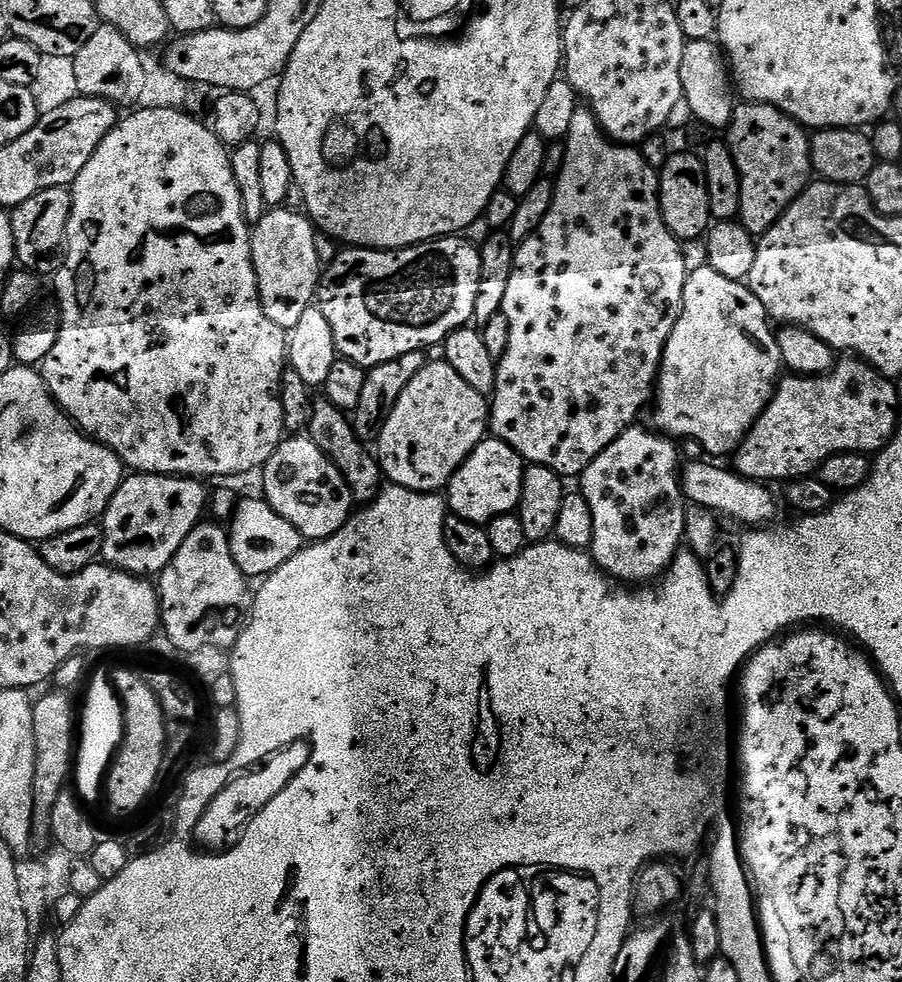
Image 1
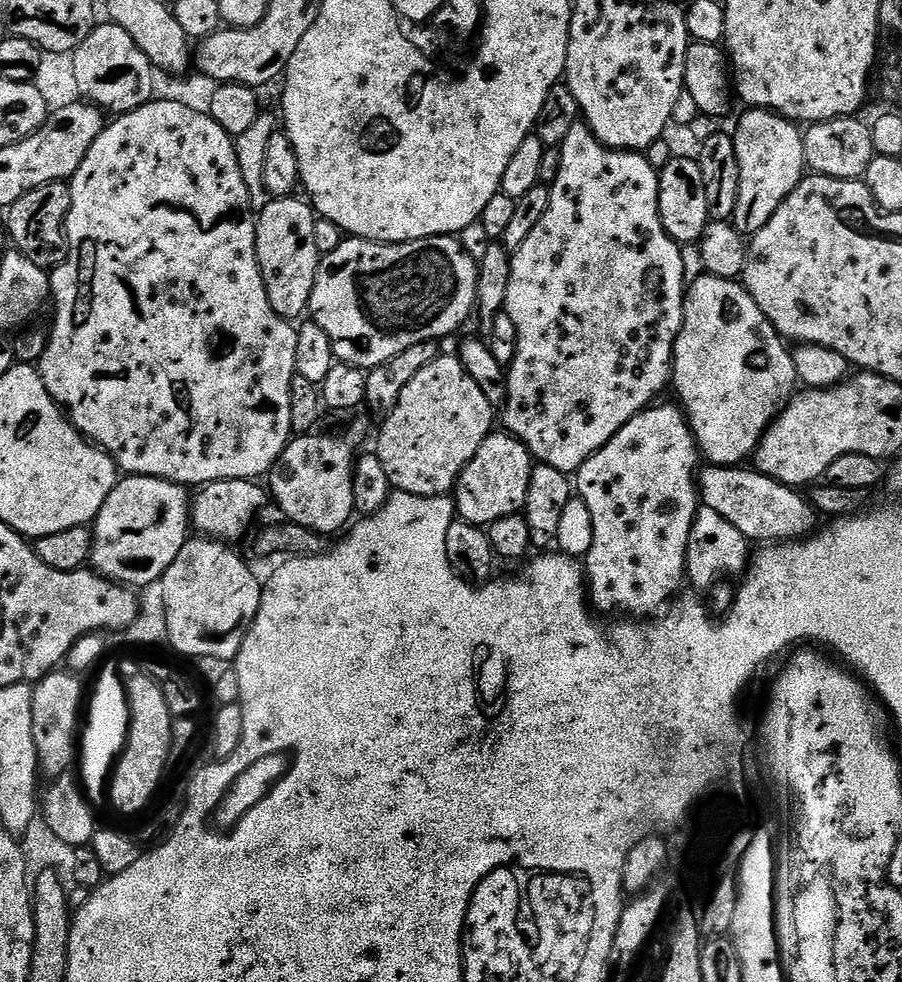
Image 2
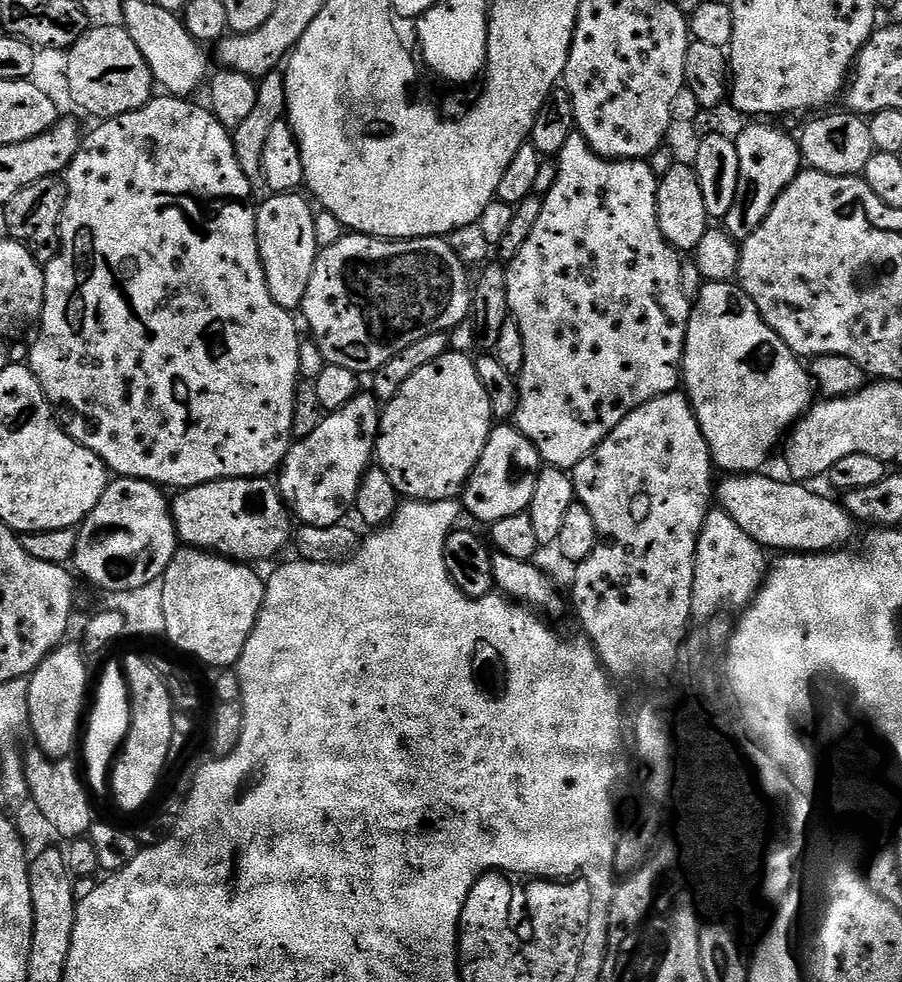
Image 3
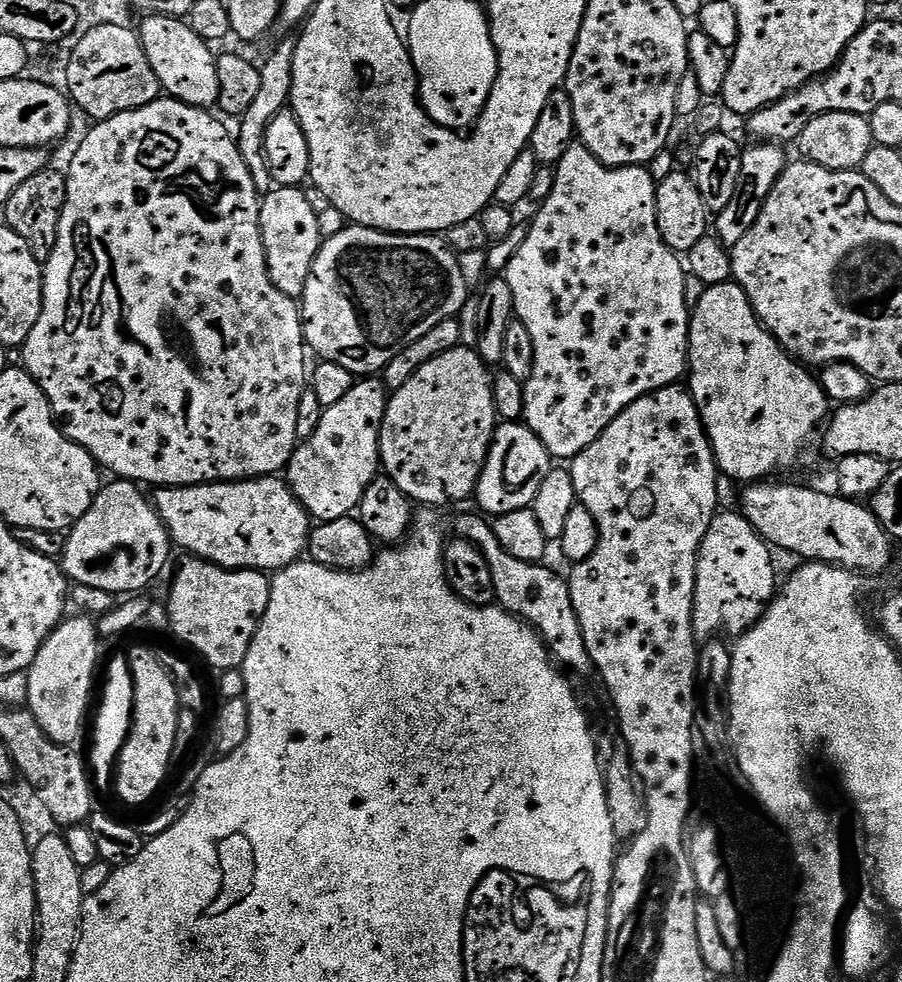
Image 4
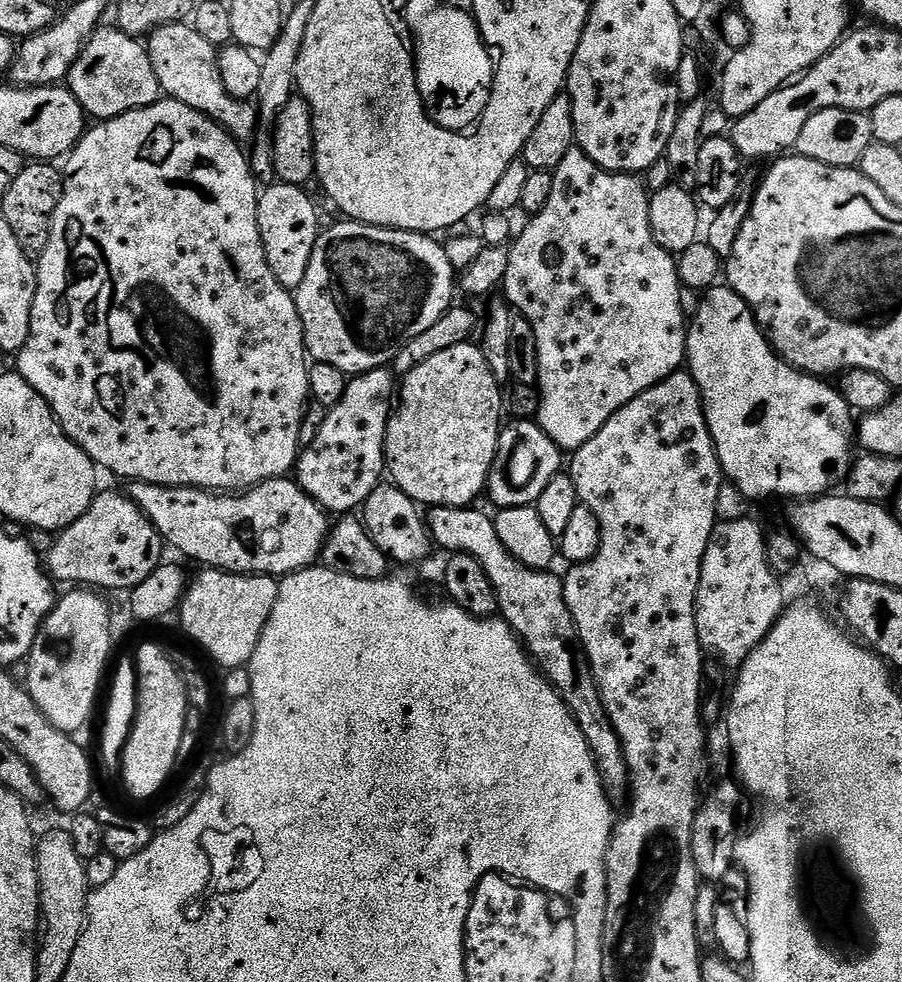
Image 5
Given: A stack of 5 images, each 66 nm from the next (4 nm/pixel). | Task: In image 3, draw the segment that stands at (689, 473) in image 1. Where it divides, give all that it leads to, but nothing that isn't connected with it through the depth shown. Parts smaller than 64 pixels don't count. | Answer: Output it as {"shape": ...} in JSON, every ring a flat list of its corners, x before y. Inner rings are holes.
{"shape":[[728,474,723,477,724,481,721,484,719,481,714,488,714,496,718,504,720,500,719,507,726,514,730,514,730,518,734,518,734,522,738,522,738,526,742,526,742,530,746,530,746,534,750,534,750,538,754,538,754,542,758,542,761,548,765,550,781,548,779,550,781,553,799,554,801,552,830,552,847,545,844,543,855,534,858,524,844,509,843,503,836,501,835,504,830,497,811,492,808,489,811,487,803,483,789,482,787,479,775,480,772,476,764,475]]}

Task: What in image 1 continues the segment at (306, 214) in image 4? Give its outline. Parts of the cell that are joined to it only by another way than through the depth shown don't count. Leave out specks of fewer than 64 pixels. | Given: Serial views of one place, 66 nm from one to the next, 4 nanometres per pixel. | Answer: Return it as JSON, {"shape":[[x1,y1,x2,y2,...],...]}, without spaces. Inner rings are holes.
{"shape":[[281,206,265,211,264,217,251,229,252,261,258,278,258,294,262,310,270,322,291,330,302,314,313,307,320,291,322,265,318,258,315,236,318,229,303,211,291,212]]}

